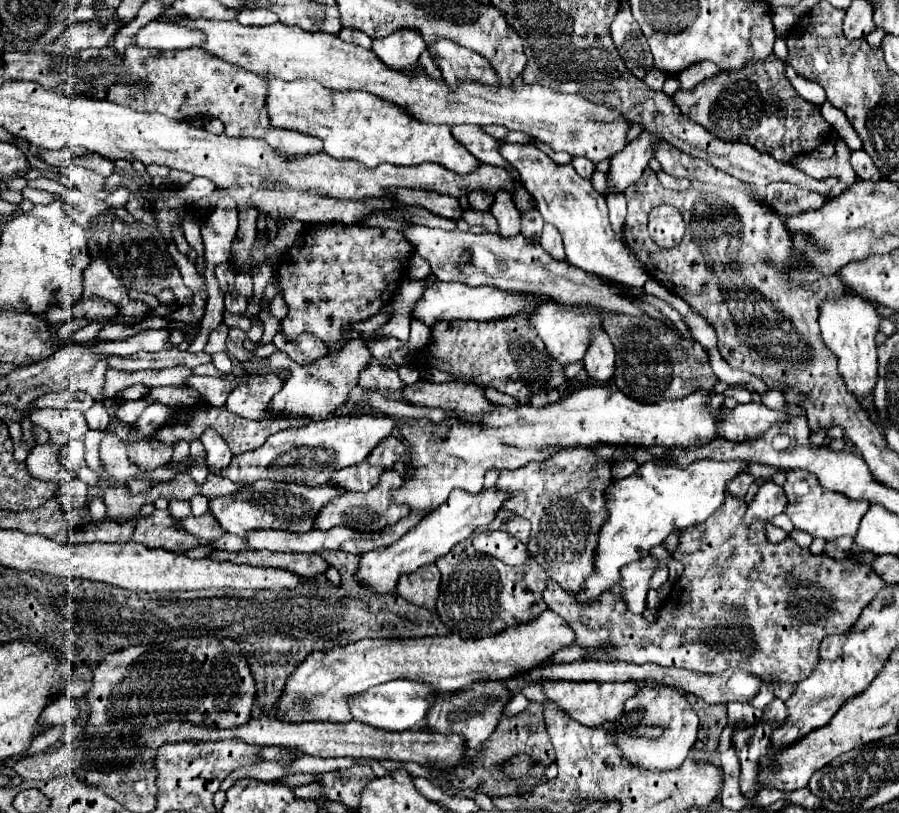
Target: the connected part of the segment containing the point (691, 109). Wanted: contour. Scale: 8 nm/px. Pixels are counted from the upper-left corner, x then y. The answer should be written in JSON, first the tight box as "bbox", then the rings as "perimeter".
{"bbox":[671,54,831,162],"perimeter":[[[773,54],[741,70],[707,78],[693,90],[677,90],[671,100],[683,116],[695,120],[711,134],[727,142],[745,142],[759,152],[771,154],[779,162],[791,162],[795,156],[829,140],[831,134],[831,126],[823,120],[819,106],[797,96],[785,74],[785,64]]]}

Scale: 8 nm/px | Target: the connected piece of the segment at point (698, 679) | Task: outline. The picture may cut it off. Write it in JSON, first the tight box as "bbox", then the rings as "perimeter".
{"bbox":[659,668,761,704],"perimeter":[[[667,668],[667,676],[663,676],[663,682],[659,684],[665,684],[665,686],[675,686],[683,692],[689,692],[689,694],[695,694],[697,698],[703,698],[707,704],[727,704],[727,702],[751,702],[759,688],[761,688],[761,680],[749,672],[741,672],[739,668],[735,670],[725,670],[721,674],[701,674],[701,672],[691,672],[691,670],[679,670],[679,668]]]}

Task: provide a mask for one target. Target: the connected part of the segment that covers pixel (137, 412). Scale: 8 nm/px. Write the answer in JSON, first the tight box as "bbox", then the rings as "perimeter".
{"bbox":[113,398,149,426],"perimeter":[[[143,398],[143,400],[135,400],[135,402],[125,402],[121,410],[113,412],[113,416],[129,424],[129,426],[133,426],[133,424],[139,420],[139,416],[141,416],[141,412],[145,410],[147,404],[149,404],[149,402],[147,402],[145,398]]]}

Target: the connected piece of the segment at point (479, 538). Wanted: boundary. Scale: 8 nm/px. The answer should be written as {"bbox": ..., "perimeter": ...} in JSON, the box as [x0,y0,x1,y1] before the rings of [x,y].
{"bbox":[473,532,527,566],"perimeter":[[[481,532],[473,536],[477,552],[499,558],[503,564],[519,566],[527,560],[527,548],[505,532]]]}

